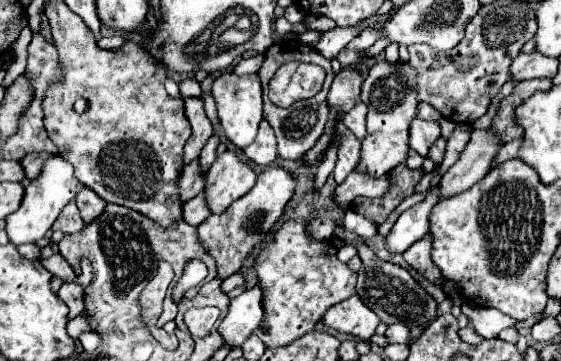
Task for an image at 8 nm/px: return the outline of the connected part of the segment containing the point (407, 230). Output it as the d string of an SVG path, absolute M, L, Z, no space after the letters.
M433 186L425 200L405 210L397 222L393 224L389 236L387 236L387 248L391 252L405 252L415 240L421 240L425 234L429 234L429 214L431 208L439 202L439 186Z

